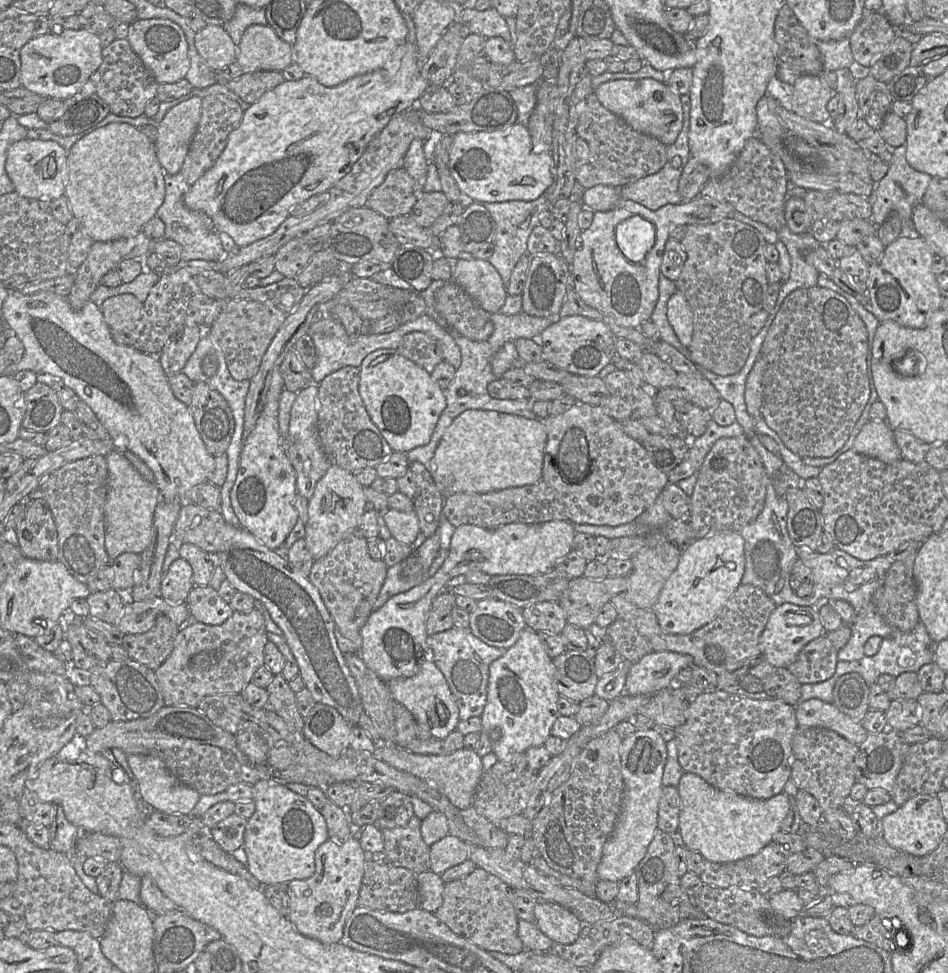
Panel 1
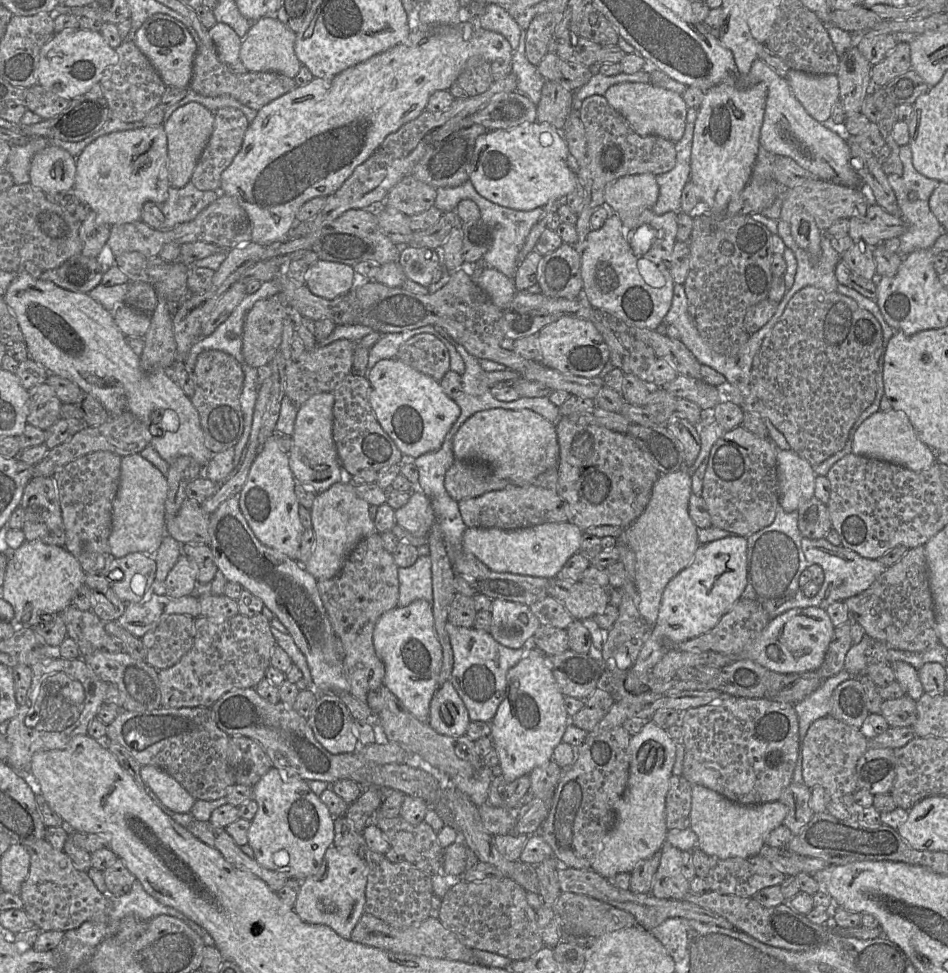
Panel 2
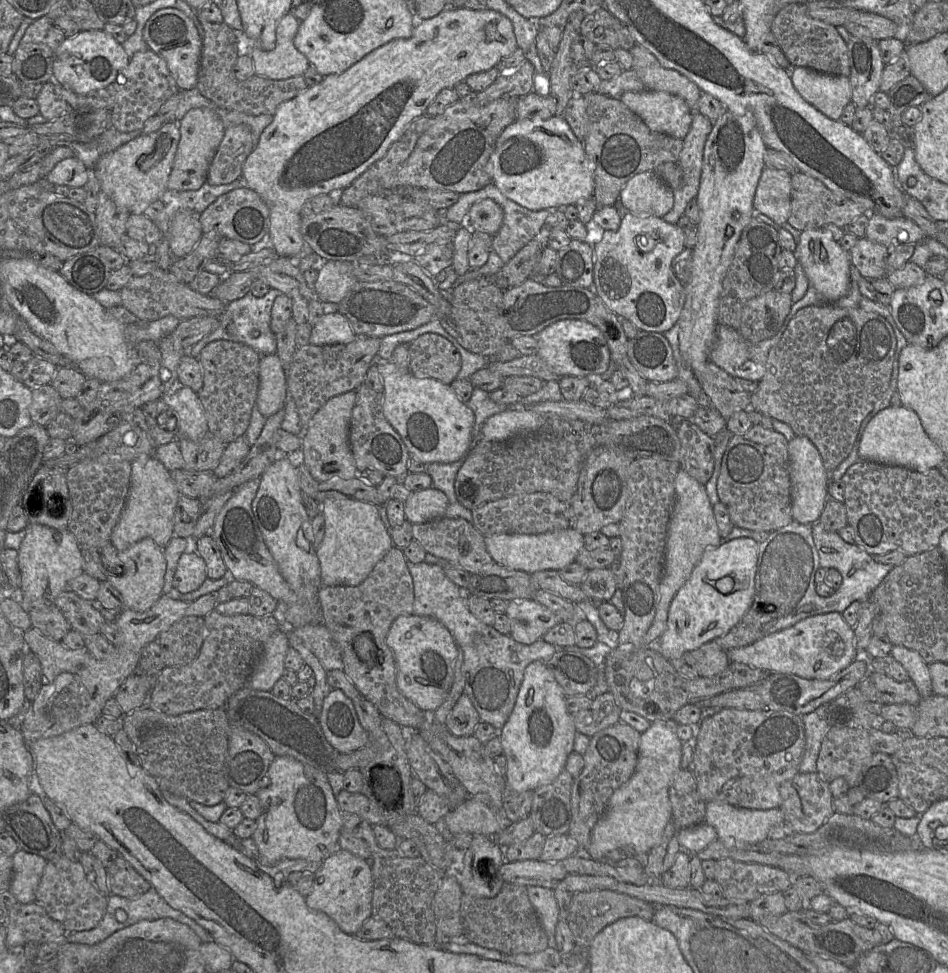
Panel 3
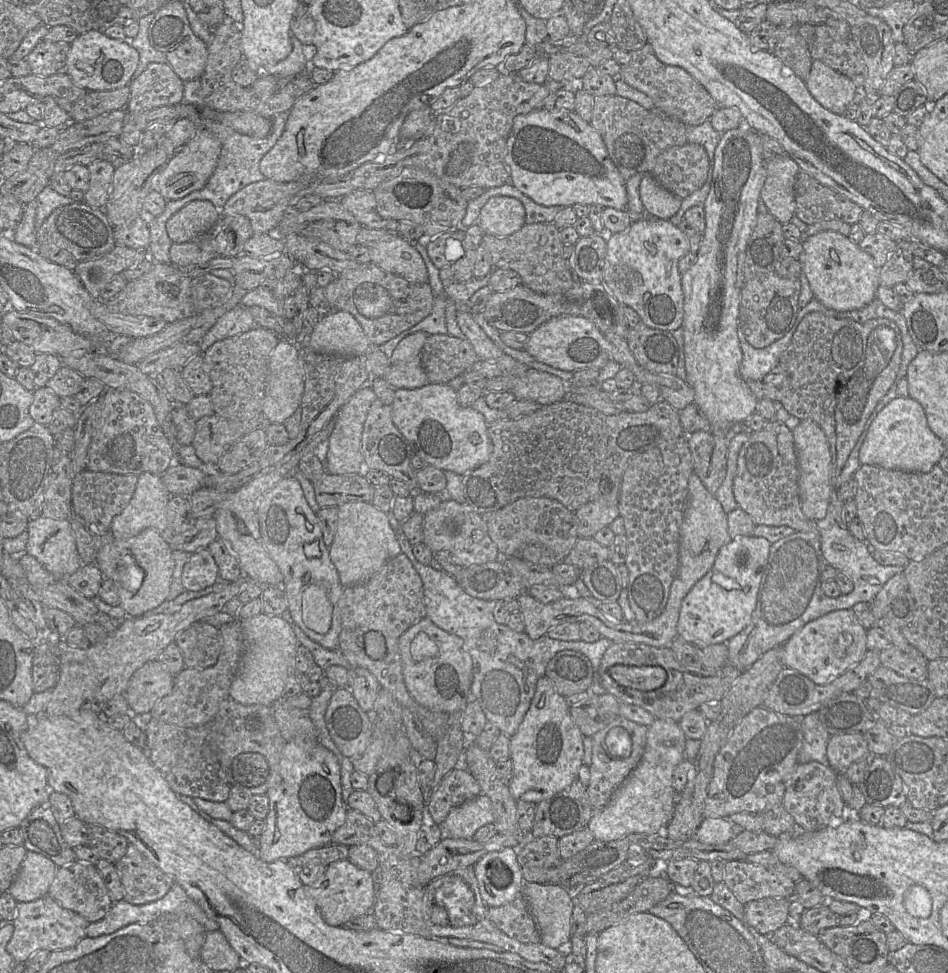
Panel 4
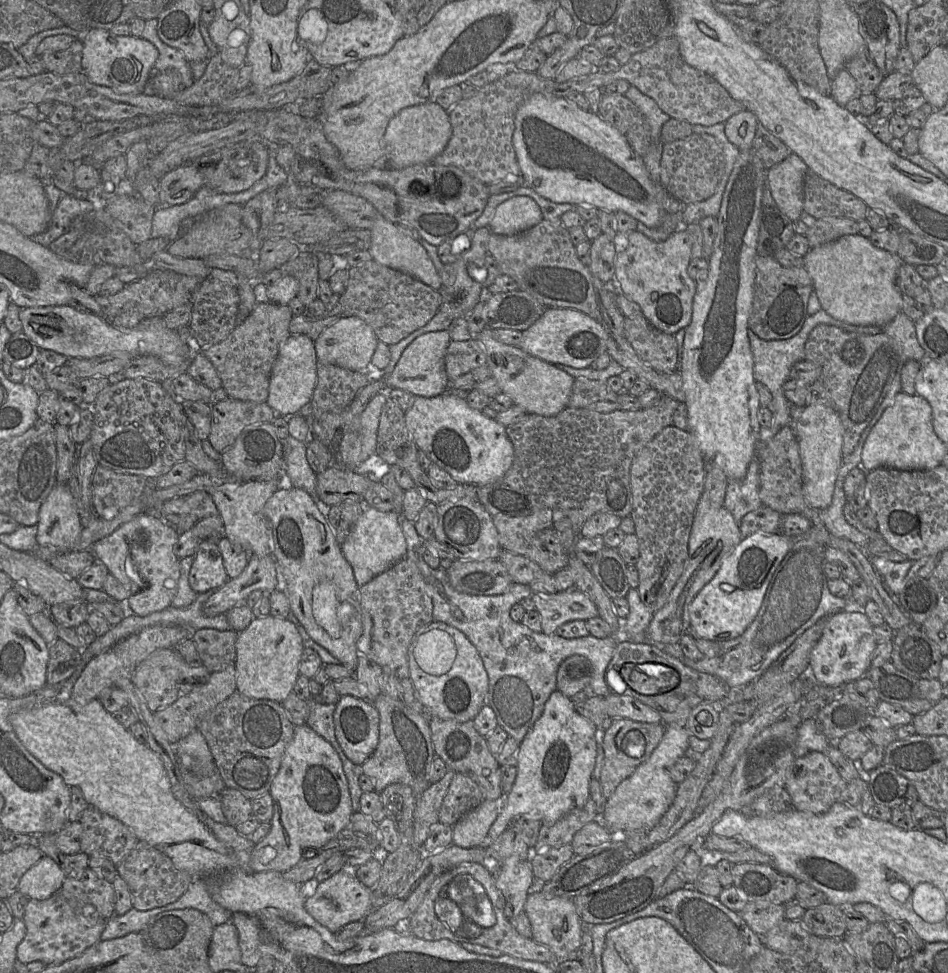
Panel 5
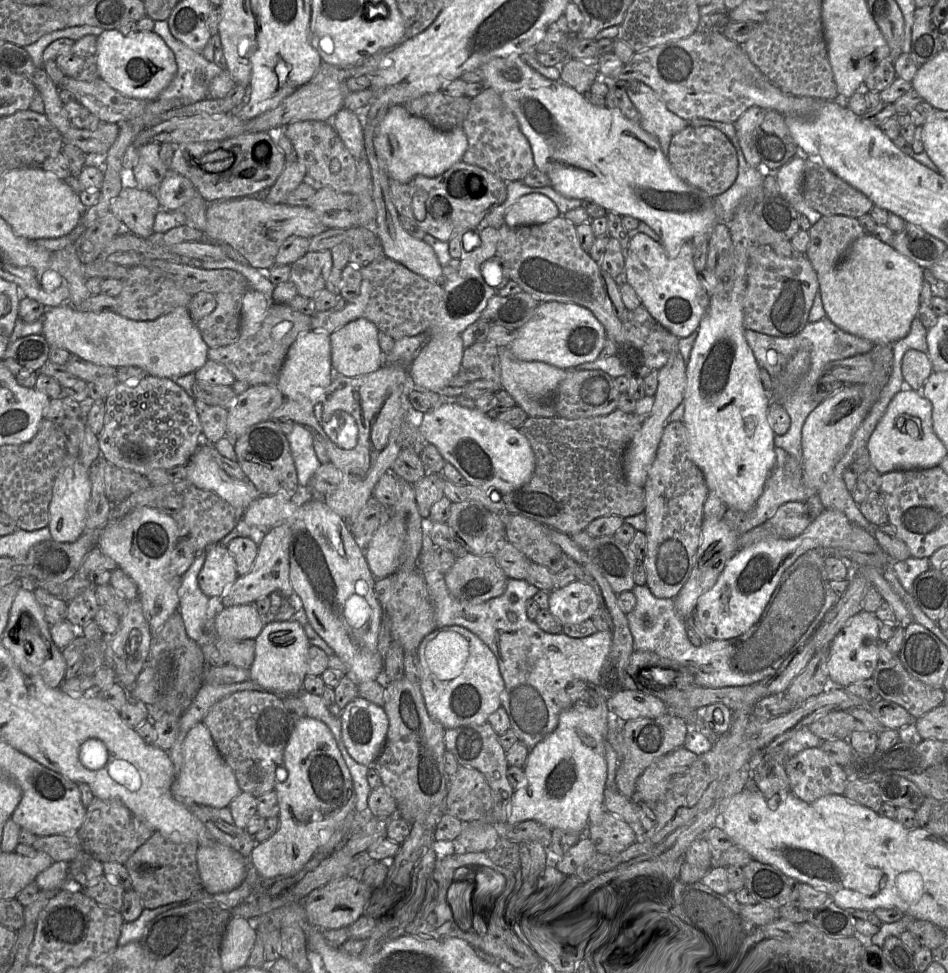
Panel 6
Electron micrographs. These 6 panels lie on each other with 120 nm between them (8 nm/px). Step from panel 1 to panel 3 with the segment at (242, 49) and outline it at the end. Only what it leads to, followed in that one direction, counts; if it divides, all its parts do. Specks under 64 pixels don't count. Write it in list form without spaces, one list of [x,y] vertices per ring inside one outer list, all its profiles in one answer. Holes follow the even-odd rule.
[[[292,14],[284,15],[276,26],[276,45],[274,49],[265,51],[257,46],[250,47],[255,74],[272,80],[285,80],[291,77],[303,76],[310,62],[307,57],[299,52],[294,45],[294,37],[299,28],[300,22]]]

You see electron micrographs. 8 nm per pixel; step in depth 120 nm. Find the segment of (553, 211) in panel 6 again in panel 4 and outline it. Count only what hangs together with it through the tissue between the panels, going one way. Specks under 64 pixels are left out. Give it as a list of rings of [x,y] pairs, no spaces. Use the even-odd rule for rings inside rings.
[[[491,197],[482,207],[477,224],[485,234],[509,236],[525,225],[524,206],[512,197]]]

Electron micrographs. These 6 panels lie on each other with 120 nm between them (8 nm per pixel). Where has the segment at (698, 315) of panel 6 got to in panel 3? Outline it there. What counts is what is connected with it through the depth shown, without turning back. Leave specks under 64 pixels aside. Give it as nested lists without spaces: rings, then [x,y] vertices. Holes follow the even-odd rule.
[[[626,212],[619,228],[605,230],[593,248],[593,289],[611,311],[648,332],[664,333],[678,322],[684,284],[675,275],[672,260],[685,248],[685,235],[677,224]]]

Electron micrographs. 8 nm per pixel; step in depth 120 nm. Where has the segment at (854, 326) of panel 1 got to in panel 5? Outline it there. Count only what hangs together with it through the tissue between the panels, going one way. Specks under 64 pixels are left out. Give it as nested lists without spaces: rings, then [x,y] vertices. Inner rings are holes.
[[[819,324],[806,341],[805,360],[822,369],[807,395],[807,405],[826,404],[839,414],[843,426],[842,456],[847,457],[891,387],[898,367],[897,344],[883,330],[878,334],[861,334]]]

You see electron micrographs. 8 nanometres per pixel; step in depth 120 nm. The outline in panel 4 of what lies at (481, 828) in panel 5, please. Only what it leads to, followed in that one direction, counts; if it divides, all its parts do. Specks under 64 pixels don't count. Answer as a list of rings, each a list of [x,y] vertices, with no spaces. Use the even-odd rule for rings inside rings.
[[[479,795],[453,808],[440,826],[443,838],[470,840],[481,827],[493,822],[494,815],[490,798]]]

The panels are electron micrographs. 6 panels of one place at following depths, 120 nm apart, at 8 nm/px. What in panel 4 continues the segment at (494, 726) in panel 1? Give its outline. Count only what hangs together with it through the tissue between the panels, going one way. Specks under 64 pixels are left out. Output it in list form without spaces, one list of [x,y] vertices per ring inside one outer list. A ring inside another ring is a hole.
[[[546,675],[541,677],[537,682],[535,694],[531,701],[530,707],[523,718],[523,721],[521,722],[517,732],[510,738],[510,759],[512,760],[513,763],[513,776],[509,783],[509,789],[513,798],[516,801],[533,802],[537,804],[543,800],[551,798],[555,794],[561,792],[566,787],[571,785],[576,779],[579,779],[578,778],[579,769],[584,764],[583,738],[584,738],[583,734],[581,733],[580,729],[572,719],[572,716],[570,714],[570,709],[567,706],[565,697],[563,697],[558,693],[558,691],[555,689],[553,685],[553,682]]]

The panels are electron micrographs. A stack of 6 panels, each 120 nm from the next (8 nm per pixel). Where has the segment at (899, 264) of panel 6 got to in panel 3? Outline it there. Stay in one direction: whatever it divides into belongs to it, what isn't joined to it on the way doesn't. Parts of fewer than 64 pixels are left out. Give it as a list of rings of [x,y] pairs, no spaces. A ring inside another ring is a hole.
[[[821,228],[801,231],[794,254],[802,265],[809,283],[830,302],[835,302],[847,295],[851,287],[849,252],[845,251],[829,232]]]

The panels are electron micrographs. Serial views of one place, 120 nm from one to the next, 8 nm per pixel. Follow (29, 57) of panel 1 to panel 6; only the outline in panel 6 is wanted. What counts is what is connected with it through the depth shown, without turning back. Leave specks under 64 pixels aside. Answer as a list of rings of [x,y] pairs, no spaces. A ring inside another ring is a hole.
[[[118,29],[105,30],[97,36],[99,76],[126,97],[154,101],[167,88],[177,73],[173,51],[153,31],[124,35]]]

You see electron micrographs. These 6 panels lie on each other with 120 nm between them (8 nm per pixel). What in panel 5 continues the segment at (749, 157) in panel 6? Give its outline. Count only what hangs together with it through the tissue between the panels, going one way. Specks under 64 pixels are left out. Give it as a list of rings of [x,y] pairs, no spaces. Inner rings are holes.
[[[743,110],[729,117],[725,123],[725,135],[739,150],[752,148],[755,132],[759,126],[756,115]]]

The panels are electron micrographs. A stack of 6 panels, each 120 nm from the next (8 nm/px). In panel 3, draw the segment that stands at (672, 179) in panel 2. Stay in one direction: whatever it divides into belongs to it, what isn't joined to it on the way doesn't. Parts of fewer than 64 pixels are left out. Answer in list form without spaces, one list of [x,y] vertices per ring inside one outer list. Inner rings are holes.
[[[693,113],[690,129],[683,139],[683,146],[677,161],[683,171],[681,185],[673,190],[674,204],[662,219],[676,224],[684,215],[687,203],[696,198],[702,170],[704,146],[713,124],[700,113]]]

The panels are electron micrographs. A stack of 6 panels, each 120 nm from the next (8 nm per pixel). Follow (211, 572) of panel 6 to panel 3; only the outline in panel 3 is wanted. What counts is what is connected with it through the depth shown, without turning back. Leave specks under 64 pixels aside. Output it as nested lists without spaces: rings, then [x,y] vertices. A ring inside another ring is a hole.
[[[191,539],[191,548],[187,552],[183,553],[178,561],[178,565],[173,578],[173,588],[178,592],[180,592],[181,594],[186,594],[197,590],[206,579],[207,579],[207,567],[205,561],[198,553],[196,553],[192,549],[192,539]]]

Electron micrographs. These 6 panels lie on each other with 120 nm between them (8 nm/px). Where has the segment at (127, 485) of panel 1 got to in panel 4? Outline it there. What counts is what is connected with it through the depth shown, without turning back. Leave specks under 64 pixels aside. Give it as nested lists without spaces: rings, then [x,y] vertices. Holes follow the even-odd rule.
[[[150,472],[140,474],[131,501],[112,521],[110,531],[114,539],[127,539],[138,535],[147,528],[155,528],[162,538],[169,543],[174,536],[174,531],[167,518],[168,502],[172,496],[164,486],[162,475]]]

